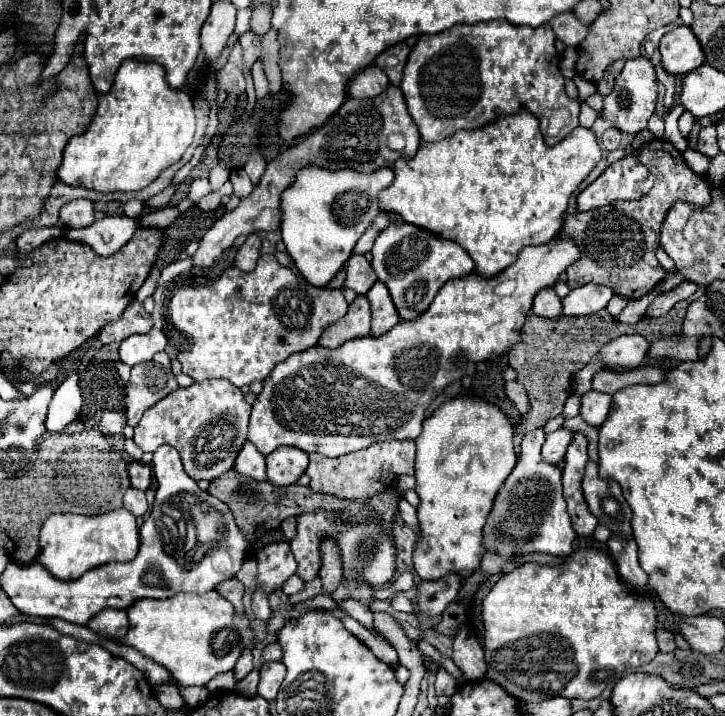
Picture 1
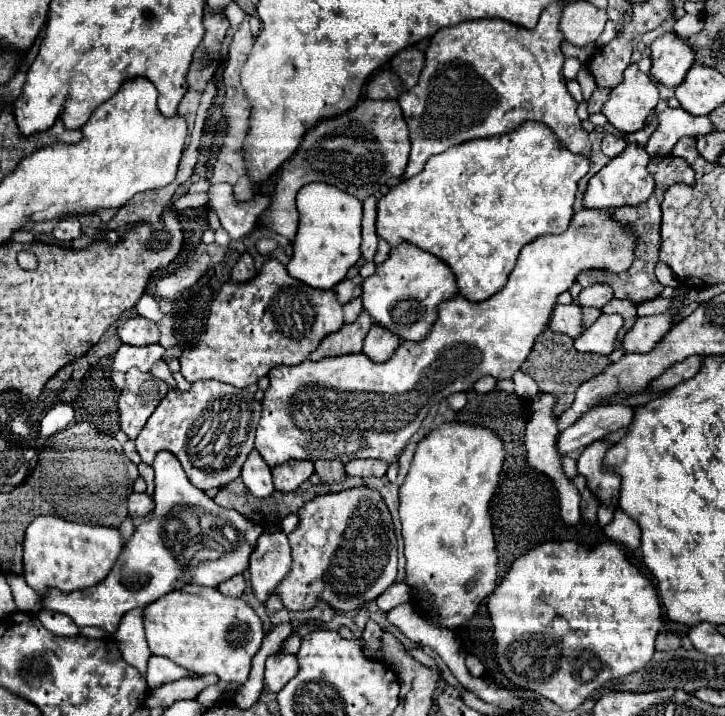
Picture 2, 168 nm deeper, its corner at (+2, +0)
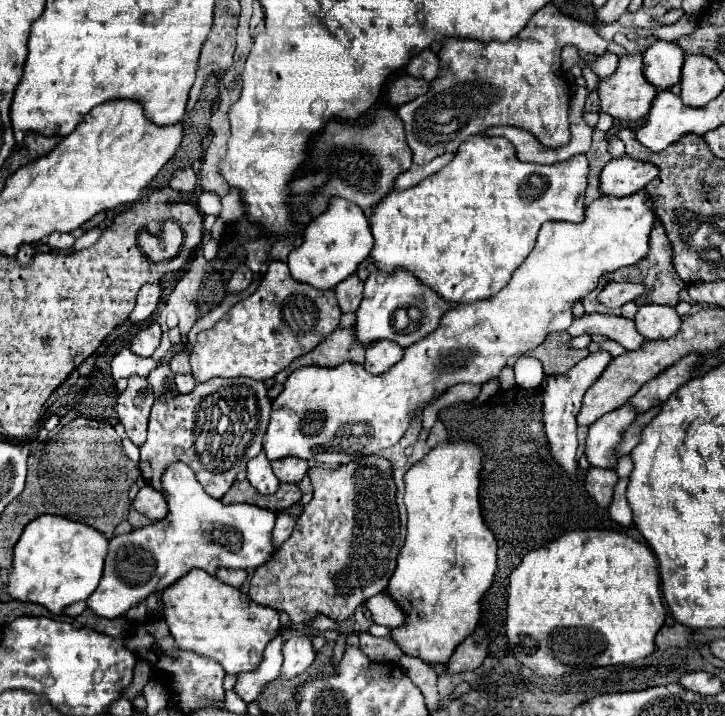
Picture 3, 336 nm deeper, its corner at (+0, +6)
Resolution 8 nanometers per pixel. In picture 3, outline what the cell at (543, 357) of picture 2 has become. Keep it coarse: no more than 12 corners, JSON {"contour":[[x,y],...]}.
{"contour":[[550,333],[532,351],[544,375],[560,375],[586,357],[568,333]]}

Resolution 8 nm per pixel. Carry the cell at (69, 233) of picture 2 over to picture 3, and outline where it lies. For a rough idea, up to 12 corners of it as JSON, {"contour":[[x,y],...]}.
{"contour":[[58,233],[48,237],[54,249],[70,249],[76,241],[72,233]]}

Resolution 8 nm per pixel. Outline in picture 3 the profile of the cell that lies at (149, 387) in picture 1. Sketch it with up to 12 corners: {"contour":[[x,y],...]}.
{"contour":[[128,377],[116,411],[136,445],[146,441],[156,395],[146,377]]}

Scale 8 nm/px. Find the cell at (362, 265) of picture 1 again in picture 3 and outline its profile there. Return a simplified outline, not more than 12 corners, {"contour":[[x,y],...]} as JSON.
{"contour":[[350,275],[336,285],[340,309],[356,311],[364,283]]}

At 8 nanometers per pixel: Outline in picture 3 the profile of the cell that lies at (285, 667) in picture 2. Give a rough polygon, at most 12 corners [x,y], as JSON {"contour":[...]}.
{"contour":[[304,635],[290,637],[284,647],[282,677],[298,677],[316,657]]}

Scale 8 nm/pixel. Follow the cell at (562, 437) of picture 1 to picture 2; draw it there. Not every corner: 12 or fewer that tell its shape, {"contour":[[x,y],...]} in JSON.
{"contour":[[594,407],[562,431],[562,455],[628,427],[634,407]]}

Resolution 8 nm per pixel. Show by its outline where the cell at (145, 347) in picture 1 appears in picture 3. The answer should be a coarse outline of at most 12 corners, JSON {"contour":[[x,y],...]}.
{"contour":[[122,349],[112,359],[112,377],[146,377],[158,361]]}

